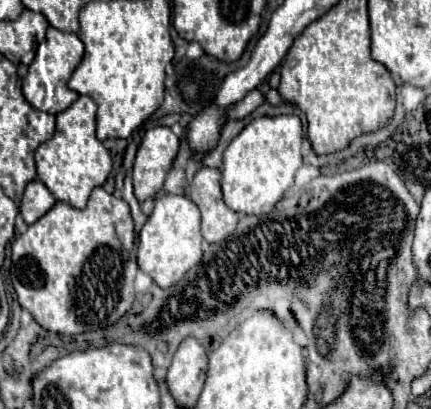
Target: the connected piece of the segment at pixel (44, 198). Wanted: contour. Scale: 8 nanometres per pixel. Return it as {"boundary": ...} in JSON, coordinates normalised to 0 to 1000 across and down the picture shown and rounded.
{"boundary":[[[70,440],[56,460],[56,479],[46,494],[46,523],[60,548],[84,543],[97,533],[121,504],[130,484],[116,474],[116,465],[93,440]]]}

